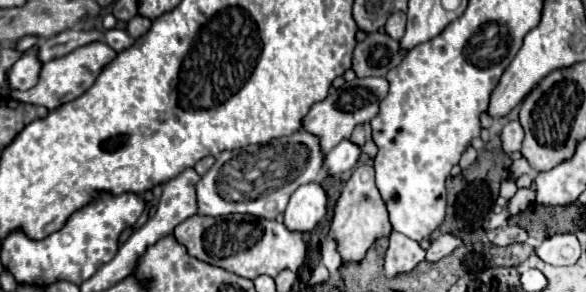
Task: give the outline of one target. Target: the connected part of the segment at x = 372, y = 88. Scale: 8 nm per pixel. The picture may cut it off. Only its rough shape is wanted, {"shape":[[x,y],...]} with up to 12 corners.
{"shape":[[355,78],[317,102],[303,130],[327,154],[371,122],[389,92],[385,78]]}

